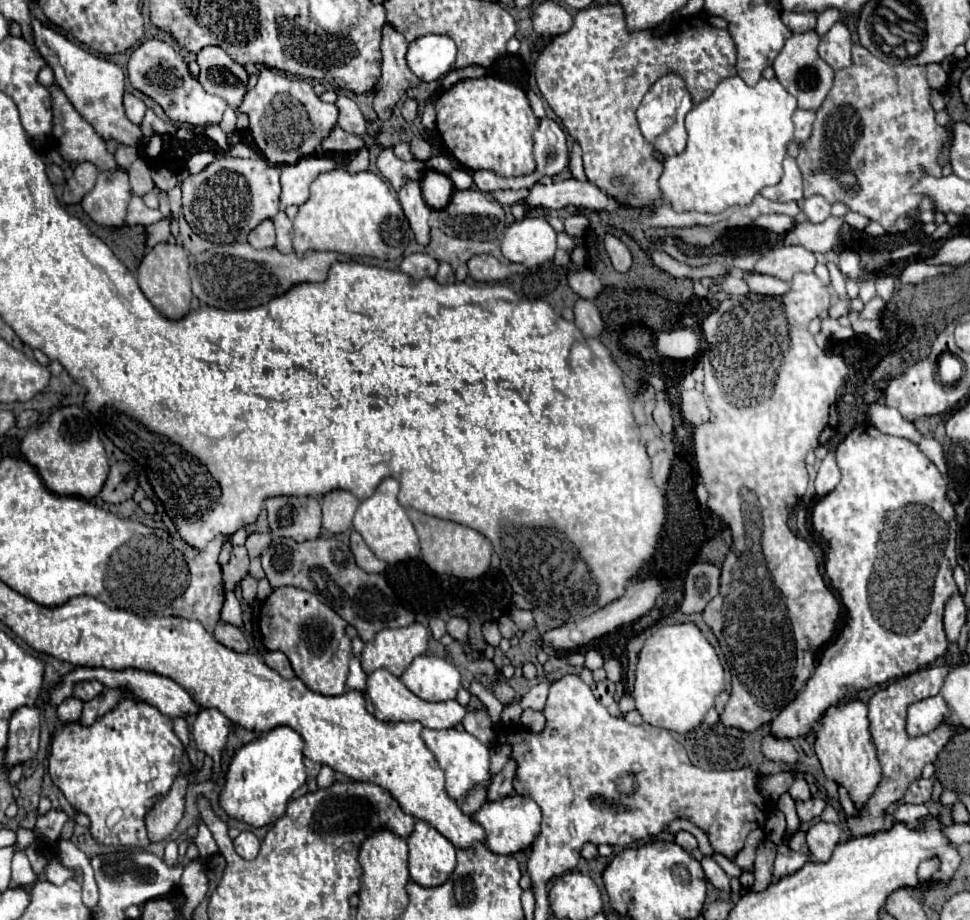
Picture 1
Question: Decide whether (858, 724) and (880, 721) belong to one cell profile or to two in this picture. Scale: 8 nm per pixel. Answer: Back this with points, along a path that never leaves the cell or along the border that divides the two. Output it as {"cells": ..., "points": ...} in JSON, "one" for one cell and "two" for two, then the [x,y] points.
{"cells":"two","points":[[867,804],[868,800],[875,794],[876,788],[879,787],[880,780],[882,779],[882,767],[876,754],[875,742],[872,742],[868,704]]}

